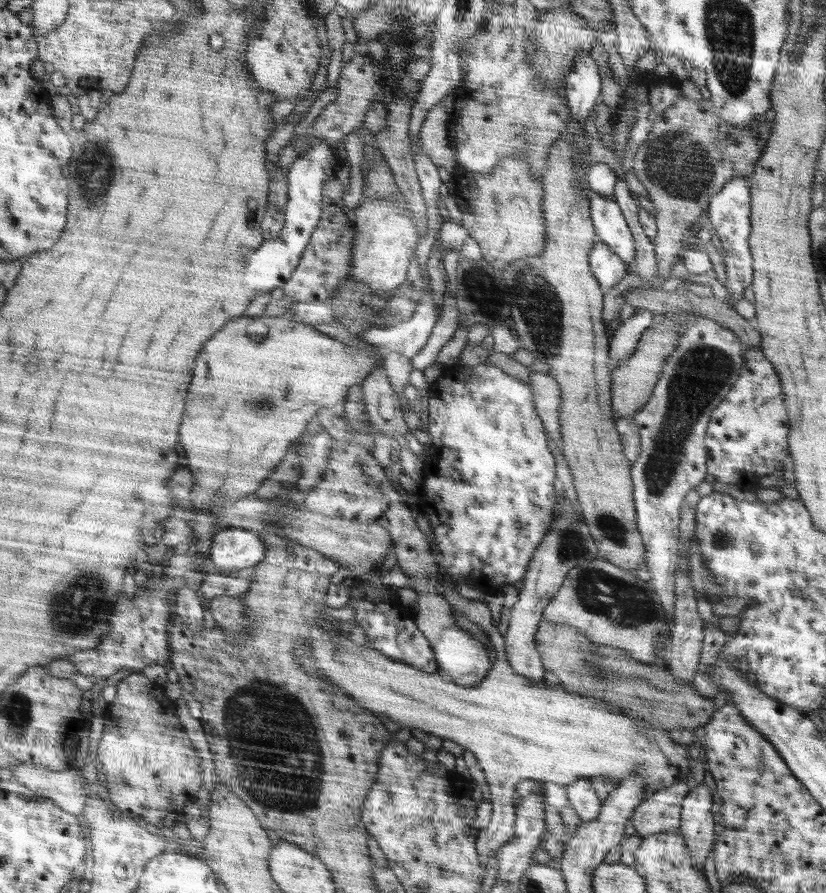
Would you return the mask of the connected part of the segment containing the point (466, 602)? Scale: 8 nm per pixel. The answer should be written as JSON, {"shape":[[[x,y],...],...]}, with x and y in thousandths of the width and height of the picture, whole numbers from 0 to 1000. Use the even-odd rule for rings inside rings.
{"shape":[[[533,649],[528,660],[542,675],[561,688],[569,697],[574,695],[591,711],[600,737],[594,750],[590,753],[586,763],[574,769],[563,766],[552,767],[548,761],[540,761],[533,754],[516,754],[508,748],[501,748],[484,740],[475,739],[465,735],[460,728],[449,723],[437,723],[424,716],[410,711],[398,712],[386,695],[377,709],[377,719],[368,720],[358,730],[358,739],[363,746],[380,759],[387,759],[392,764],[402,764],[407,770],[412,770],[416,777],[425,779],[433,789],[450,802],[464,807],[477,809],[487,814],[508,815],[522,820],[538,829],[547,829],[563,840],[569,840],[577,849],[579,857],[584,860],[588,876],[593,880],[593,896],[597,900],[597,909],[592,923],[586,926],[579,941],[580,963],[585,964],[585,971],[593,963],[597,954],[623,938],[623,901],[625,878],[632,873],[649,873],[657,878],[667,876],[680,881],[695,877],[700,871],[714,871],[714,869],[760,869],[768,860],[768,865],[777,867],[782,878],[797,878],[799,885],[814,878],[831,876],[833,873],[833,835],[818,833],[804,814],[777,811],[782,815],[770,817],[768,813],[775,813],[774,806],[765,806],[753,794],[743,792],[736,786],[718,784],[707,779],[688,776],[677,766],[673,769],[661,766],[645,765],[642,760],[625,756],[620,746],[615,745],[611,729],[611,714],[604,708],[602,701],[596,700],[596,691],[591,677],[575,676],[573,672],[561,669],[554,662],[536,657]]]}

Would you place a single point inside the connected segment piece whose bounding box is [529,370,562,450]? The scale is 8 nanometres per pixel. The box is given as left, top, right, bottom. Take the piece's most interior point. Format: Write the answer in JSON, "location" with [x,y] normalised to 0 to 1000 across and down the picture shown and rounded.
{"location":[662,442]}

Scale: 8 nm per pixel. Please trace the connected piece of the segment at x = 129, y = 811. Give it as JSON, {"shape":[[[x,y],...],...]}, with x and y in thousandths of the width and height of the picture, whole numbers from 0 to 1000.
{"shape":[[[162,753],[144,766],[143,782],[127,798],[127,817],[119,839],[119,852],[125,857],[134,880],[133,894],[156,918],[172,914],[179,922],[196,926],[199,915],[208,909],[220,910],[236,896],[247,880],[242,865],[242,845],[228,824],[228,811],[218,806],[213,784],[203,779],[200,766],[190,766],[173,754]]]}

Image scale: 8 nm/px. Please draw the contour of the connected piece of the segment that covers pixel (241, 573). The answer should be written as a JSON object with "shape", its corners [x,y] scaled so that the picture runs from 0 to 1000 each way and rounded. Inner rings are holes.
{"shape":[[[306,635],[294,636],[286,641],[257,641],[246,652],[242,664],[252,674],[259,672],[263,667],[287,667],[301,660],[303,653],[306,651]]]}

